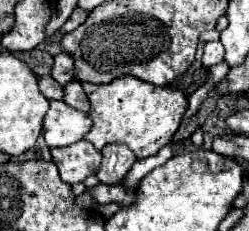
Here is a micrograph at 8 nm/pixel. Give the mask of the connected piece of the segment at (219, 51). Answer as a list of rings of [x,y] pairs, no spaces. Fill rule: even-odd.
[[[207,42],[203,52],[203,66],[211,68],[223,60],[223,46],[221,42]]]

